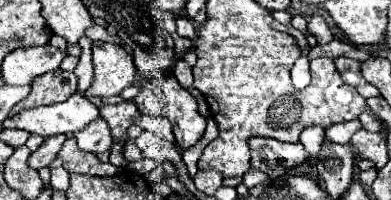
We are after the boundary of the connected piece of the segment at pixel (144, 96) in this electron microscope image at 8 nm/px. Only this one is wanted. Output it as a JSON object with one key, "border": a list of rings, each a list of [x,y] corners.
{"border":[[[172,74],[156,76],[152,80],[140,80],[140,88],[142,90],[134,98],[134,104],[138,106],[138,110],[142,114],[162,114],[170,120],[174,126],[174,136],[176,136],[176,144],[180,150],[194,146],[202,138],[202,134],[206,130],[206,118],[202,118],[198,114],[196,98],[188,90],[184,90]]]}

